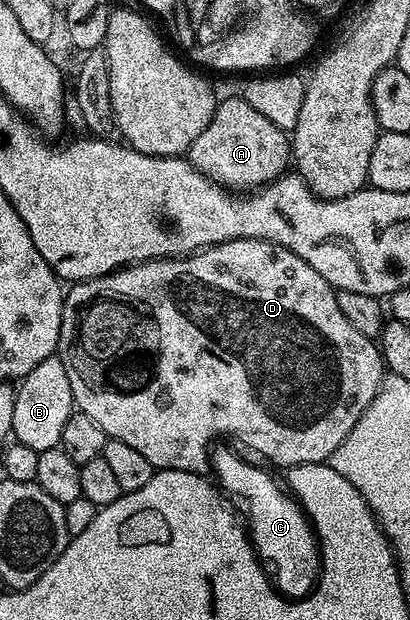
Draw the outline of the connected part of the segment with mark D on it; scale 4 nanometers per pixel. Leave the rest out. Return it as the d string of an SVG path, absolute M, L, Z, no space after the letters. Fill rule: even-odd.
M228 241L224 245L213 245L199 253L175 259L159 261L142 261L125 265L123 269L115 269L104 277L95 277L89 281L77 281L65 292L62 307L62 327L60 328L59 356L63 358L66 373L70 379L70 391L73 392L75 408L81 413L90 415L98 427L102 427L109 438L127 443L150 459L153 470L177 469L203 474L210 465L210 450L219 437L233 437L244 445L252 445L256 453L261 453L268 461L276 465L291 467L294 465L319 465L327 462L334 451L347 439L373 399L378 395L380 385L386 376L383 352L375 340L362 331L350 327L350 319L342 315L342 307L338 307L337 290L333 289L306 259L294 255L292 249L275 245L269 241ZM158 331L164 333L164 366L156 385L148 389L148 393L140 393L137 397L96 397L96 393L88 393L84 389L84 381L80 381L80 373L72 369L72 333L149 333Z

